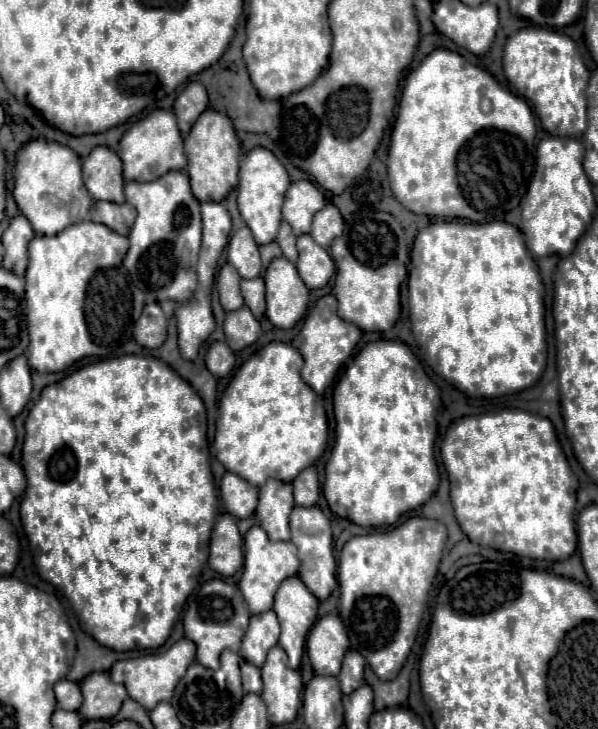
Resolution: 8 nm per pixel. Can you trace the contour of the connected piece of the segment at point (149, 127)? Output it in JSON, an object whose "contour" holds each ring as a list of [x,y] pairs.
{"contour":[[[155,109],[145,119],[137,121],[119,143],[119,157],[123,161],[123,177],[127,181],[155,181],[159,175],[165,175],[173,169],[183,169],[187,165],[185,153],[183,153],[183,137],[179,133],[179,127],[175,123],[173,111],[167,109]]]}

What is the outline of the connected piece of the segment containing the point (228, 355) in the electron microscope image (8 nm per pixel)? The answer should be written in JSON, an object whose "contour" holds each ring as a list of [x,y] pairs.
{"contour":[[[215,341],[209,345],[205,353],[205,365],[215,377],[225,377],[235,365],[235,355],[223,341]]]}

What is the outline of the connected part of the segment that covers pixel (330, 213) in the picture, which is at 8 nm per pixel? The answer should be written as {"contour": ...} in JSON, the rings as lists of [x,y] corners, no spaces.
{"contour":[[[327,203],[321,211],[315,213],[313,217],[313,227],[311,227],[311,237],[321,245],[329,247],[331,241],[339,235],[343,235],[343,217],[339,209],[333,203]]]}

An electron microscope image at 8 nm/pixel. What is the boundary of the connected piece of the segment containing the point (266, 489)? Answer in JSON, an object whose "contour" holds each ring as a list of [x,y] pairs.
{"contour":[[[267,479],[265,485],[259,487],[259,505],[255,511],[255,519],[267,531],[271,541],[289,539],[287,519],[293,505],[295,503],[293,503],[291,483]]]}

